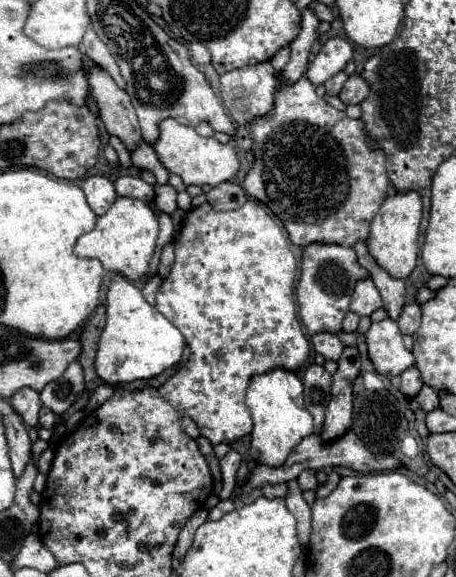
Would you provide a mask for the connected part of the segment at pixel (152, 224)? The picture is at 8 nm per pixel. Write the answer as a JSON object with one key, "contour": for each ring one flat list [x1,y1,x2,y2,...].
{"contour":[[117,197,111,209,97,219,97,225,89,233,79,237,75,245,75,255,99,259,105,269,121,273,131,281,137,281,145,277,149,271,149,261,157,245,157,235,159,235,157,217,149,209,149,205,131,197]]}

